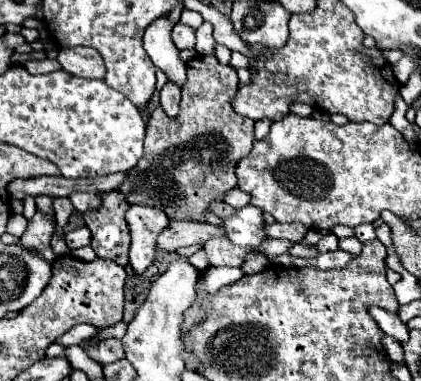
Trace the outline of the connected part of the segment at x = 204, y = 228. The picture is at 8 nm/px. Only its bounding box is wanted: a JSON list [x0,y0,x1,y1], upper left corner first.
[156,220,224,252]

